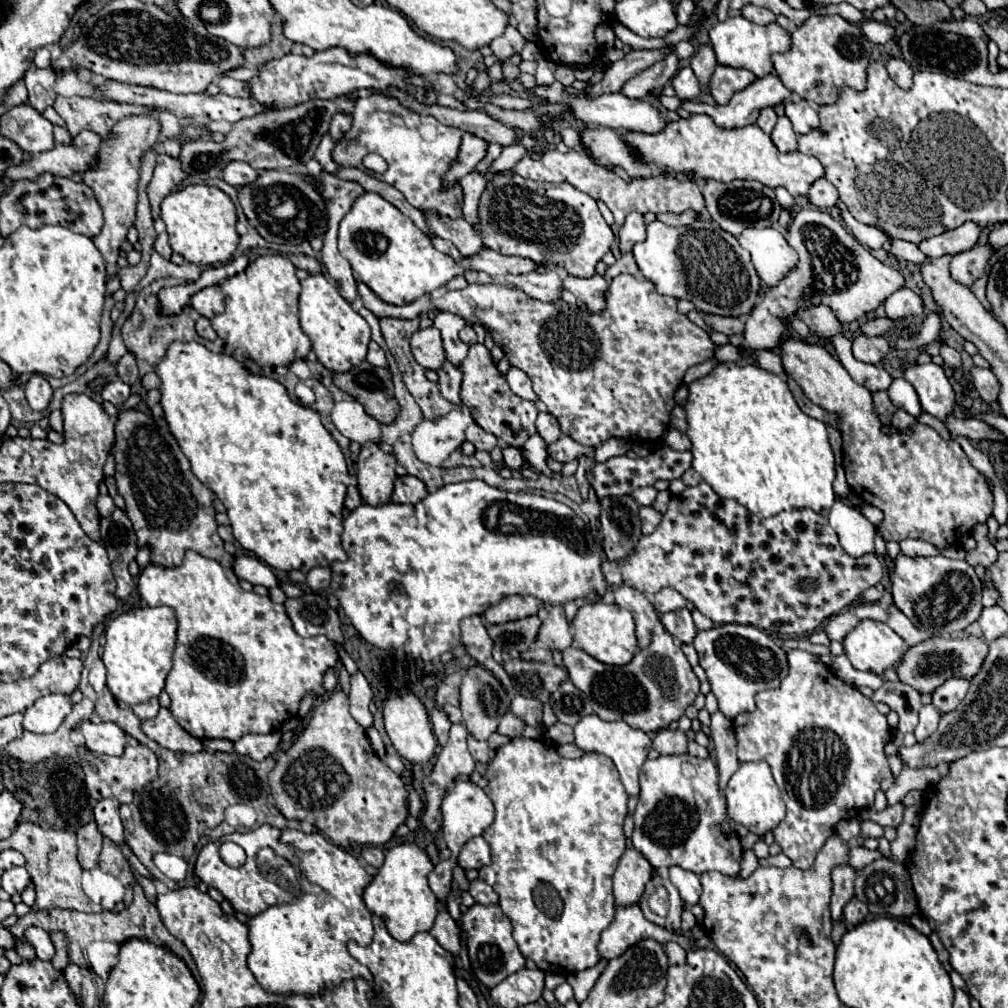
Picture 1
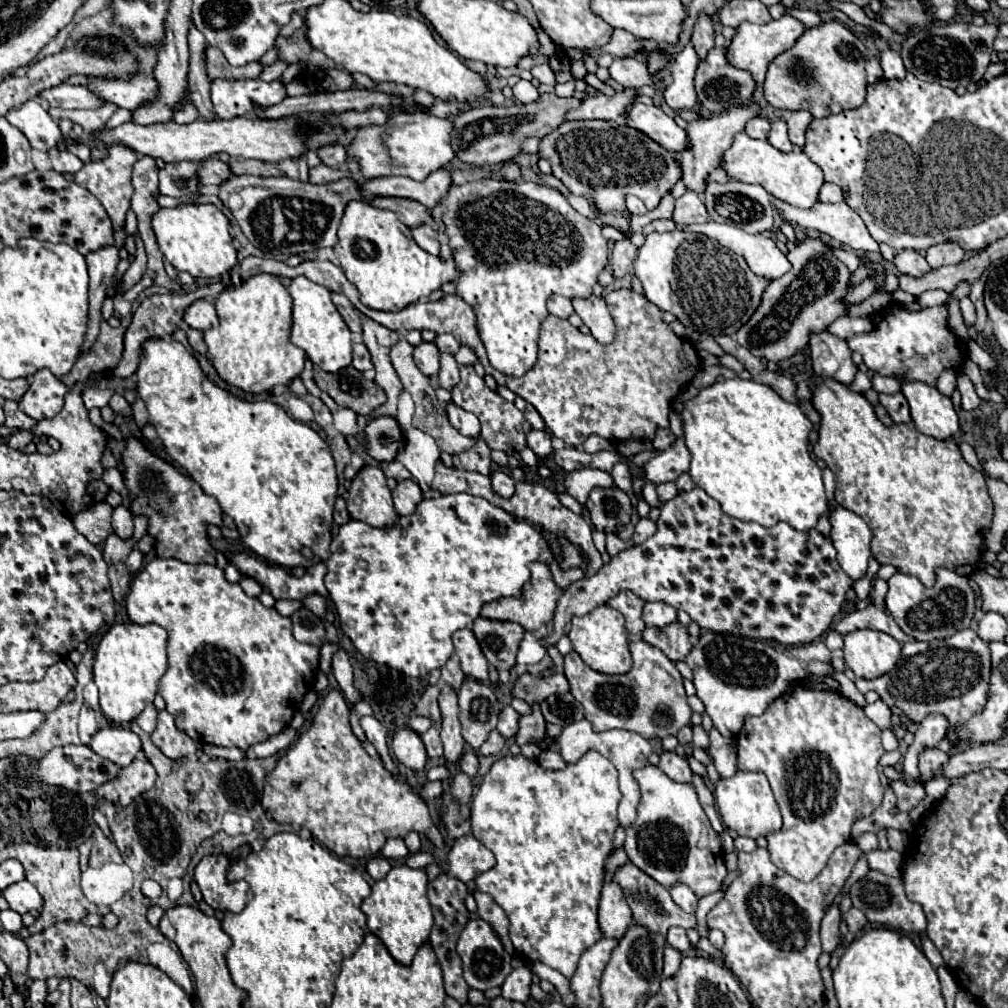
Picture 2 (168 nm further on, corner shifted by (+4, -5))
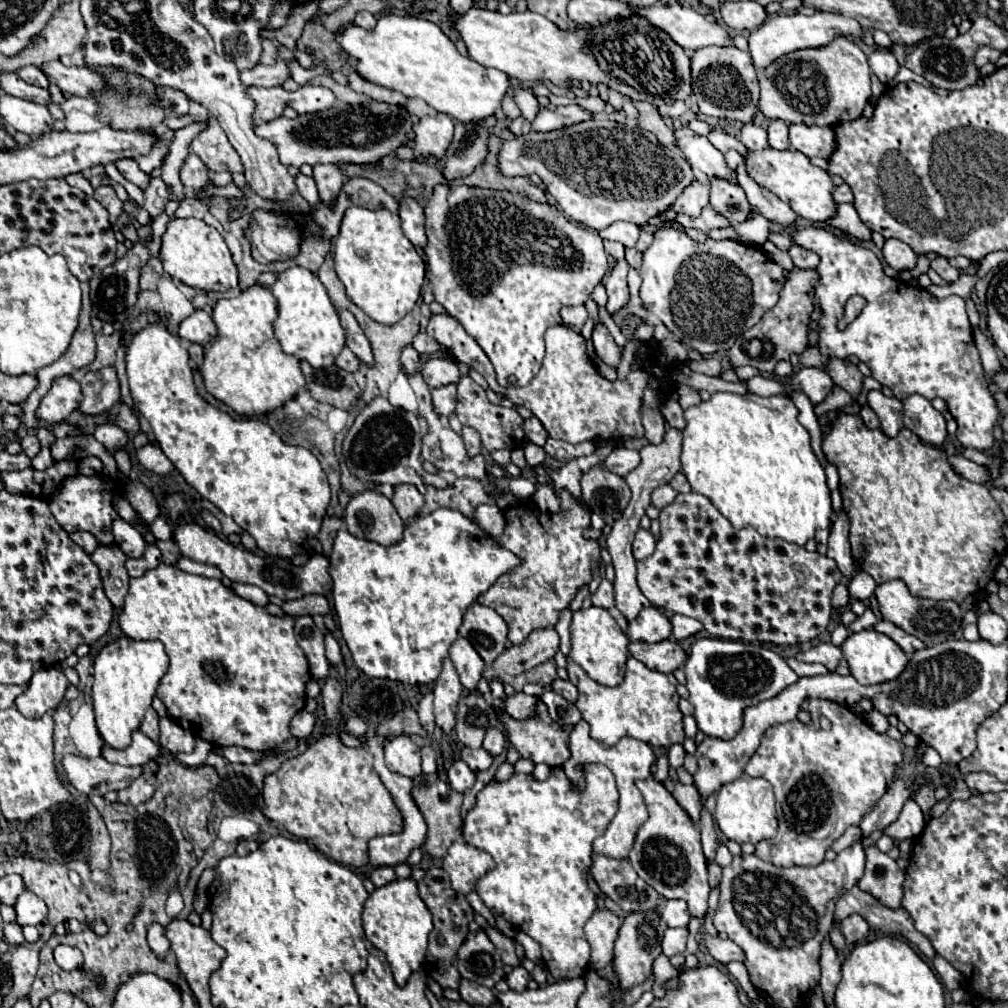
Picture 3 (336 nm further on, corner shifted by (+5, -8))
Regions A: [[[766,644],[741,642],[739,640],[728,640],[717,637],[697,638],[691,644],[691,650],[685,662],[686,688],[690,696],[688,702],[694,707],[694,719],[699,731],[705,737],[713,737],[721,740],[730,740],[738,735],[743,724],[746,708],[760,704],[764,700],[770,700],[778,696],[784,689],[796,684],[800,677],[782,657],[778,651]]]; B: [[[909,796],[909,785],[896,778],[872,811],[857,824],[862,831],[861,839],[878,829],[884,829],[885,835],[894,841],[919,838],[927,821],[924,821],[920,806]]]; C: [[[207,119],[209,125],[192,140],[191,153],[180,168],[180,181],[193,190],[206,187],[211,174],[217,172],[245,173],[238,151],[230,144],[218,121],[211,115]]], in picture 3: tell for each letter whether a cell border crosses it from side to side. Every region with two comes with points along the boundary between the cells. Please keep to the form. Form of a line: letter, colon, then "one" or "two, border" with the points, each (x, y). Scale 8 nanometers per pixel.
A: one
B: two, border (909, 799), (903, 804), (897, 818), (884, 829)
C: two, border (191, 153), (205, 165), (210, 174)

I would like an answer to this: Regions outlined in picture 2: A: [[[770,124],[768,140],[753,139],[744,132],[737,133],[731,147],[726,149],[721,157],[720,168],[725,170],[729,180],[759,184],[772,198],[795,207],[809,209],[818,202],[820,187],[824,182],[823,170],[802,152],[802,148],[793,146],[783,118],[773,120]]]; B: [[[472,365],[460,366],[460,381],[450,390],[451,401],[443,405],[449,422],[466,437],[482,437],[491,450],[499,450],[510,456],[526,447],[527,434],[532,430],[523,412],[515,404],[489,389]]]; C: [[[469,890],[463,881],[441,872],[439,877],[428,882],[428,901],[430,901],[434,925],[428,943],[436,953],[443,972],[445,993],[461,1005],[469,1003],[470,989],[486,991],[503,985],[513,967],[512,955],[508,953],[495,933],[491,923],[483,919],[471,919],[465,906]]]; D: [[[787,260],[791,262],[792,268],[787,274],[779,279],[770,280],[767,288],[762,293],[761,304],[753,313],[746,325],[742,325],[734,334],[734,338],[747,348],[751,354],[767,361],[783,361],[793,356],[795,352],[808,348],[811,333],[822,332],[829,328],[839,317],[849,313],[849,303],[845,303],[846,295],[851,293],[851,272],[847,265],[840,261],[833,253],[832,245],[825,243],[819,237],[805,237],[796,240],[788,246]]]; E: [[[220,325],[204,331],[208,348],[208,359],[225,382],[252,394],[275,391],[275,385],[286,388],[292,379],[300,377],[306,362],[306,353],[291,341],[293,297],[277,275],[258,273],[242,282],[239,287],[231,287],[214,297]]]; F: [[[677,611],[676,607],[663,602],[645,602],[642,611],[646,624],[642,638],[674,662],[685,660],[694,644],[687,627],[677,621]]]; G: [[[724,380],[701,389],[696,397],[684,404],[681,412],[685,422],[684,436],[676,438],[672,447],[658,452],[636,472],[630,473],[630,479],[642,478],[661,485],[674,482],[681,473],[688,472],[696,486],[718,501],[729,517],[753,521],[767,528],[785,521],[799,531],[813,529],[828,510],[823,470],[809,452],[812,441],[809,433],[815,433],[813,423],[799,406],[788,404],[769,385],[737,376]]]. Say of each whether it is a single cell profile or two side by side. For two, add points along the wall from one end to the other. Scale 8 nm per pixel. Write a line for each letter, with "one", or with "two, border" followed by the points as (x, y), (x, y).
A: two, border (767, 140), (783, 152), (789, 152), (794, 146)
B: two, border (451, 400), (470, 412), (478, 420), (480, 436)
C: two, border (470, 920), (458, 934), (455, 945), (455, 950), (461, 959), (462, 977), (470, 988)
D: one
E: one
F: two, border (676, 621), (664, 627), (646, 626)
G: two, border (683, 437), (684, 445), (690, 455), (690, 461), (687, 466), (688, 471)

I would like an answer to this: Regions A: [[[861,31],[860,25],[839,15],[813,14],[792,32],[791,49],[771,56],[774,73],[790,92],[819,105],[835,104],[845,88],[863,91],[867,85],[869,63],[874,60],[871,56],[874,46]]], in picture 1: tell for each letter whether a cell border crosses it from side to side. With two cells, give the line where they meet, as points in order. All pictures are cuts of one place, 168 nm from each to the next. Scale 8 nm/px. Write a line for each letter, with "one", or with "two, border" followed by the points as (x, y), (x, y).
A: one

